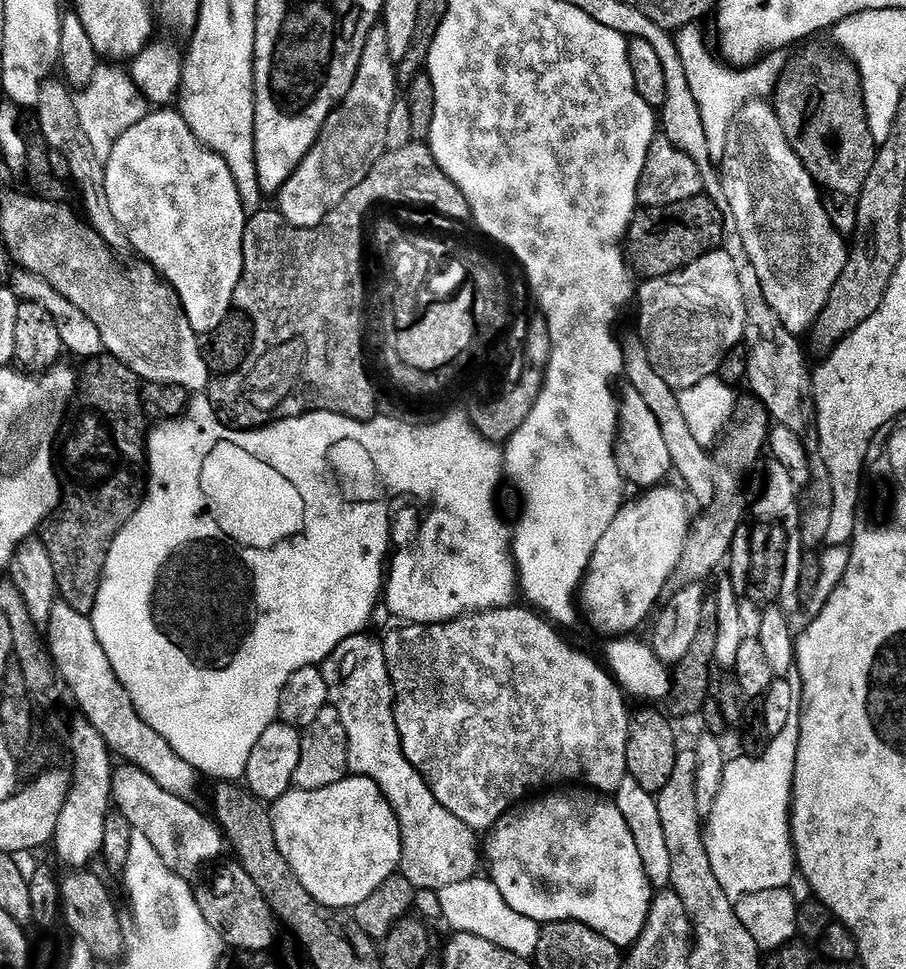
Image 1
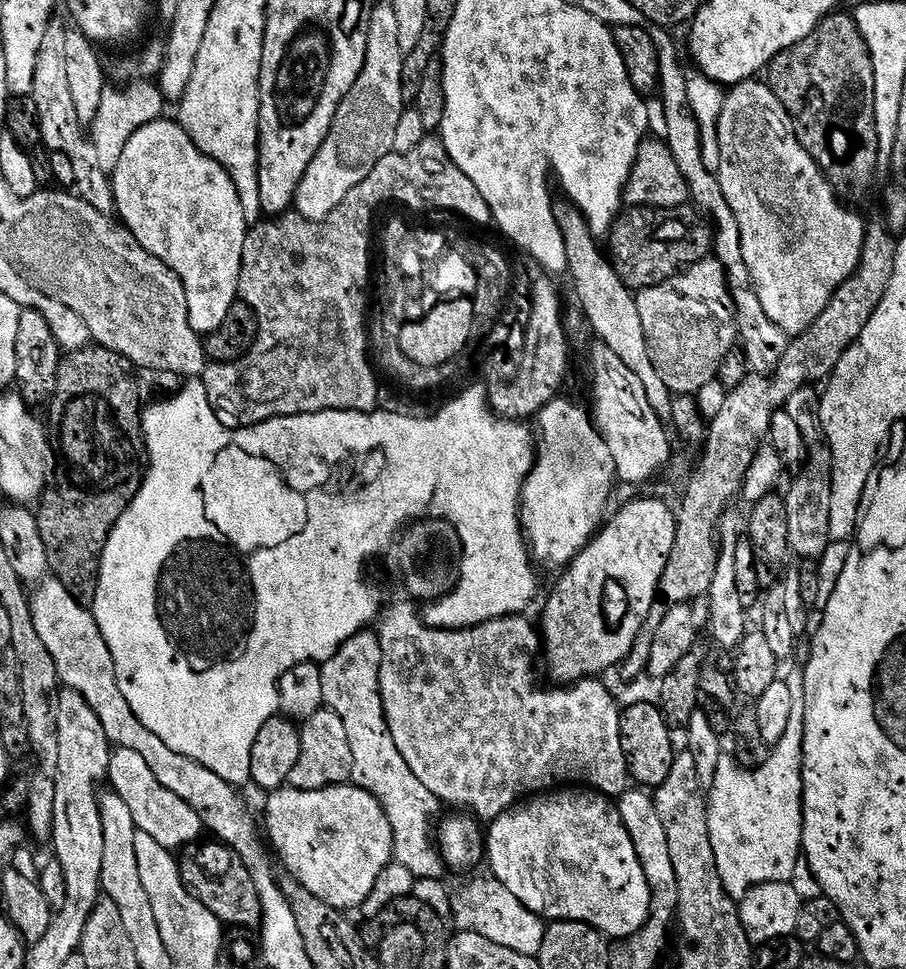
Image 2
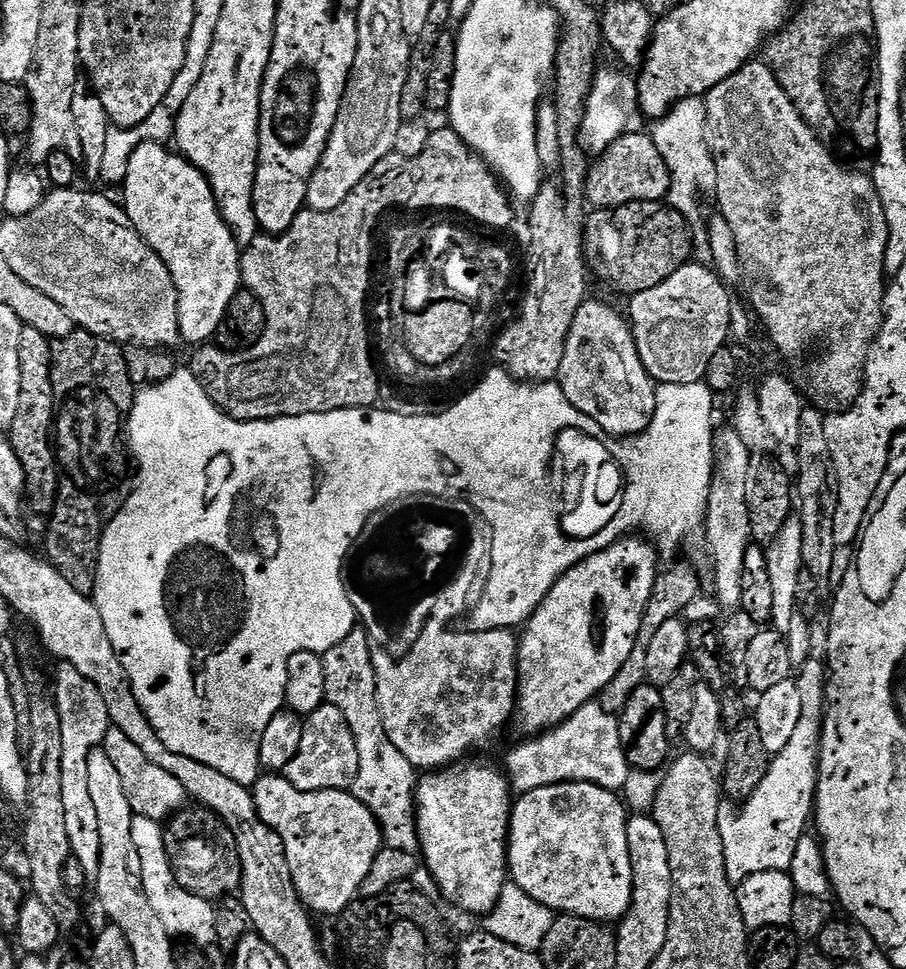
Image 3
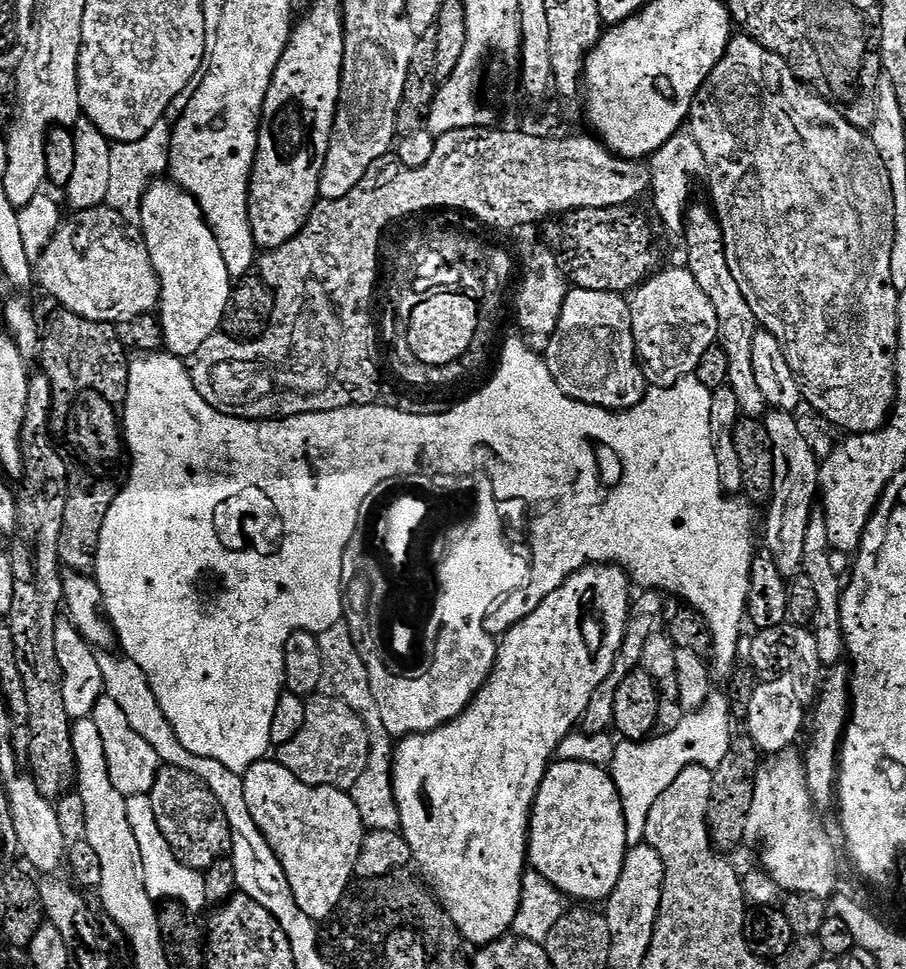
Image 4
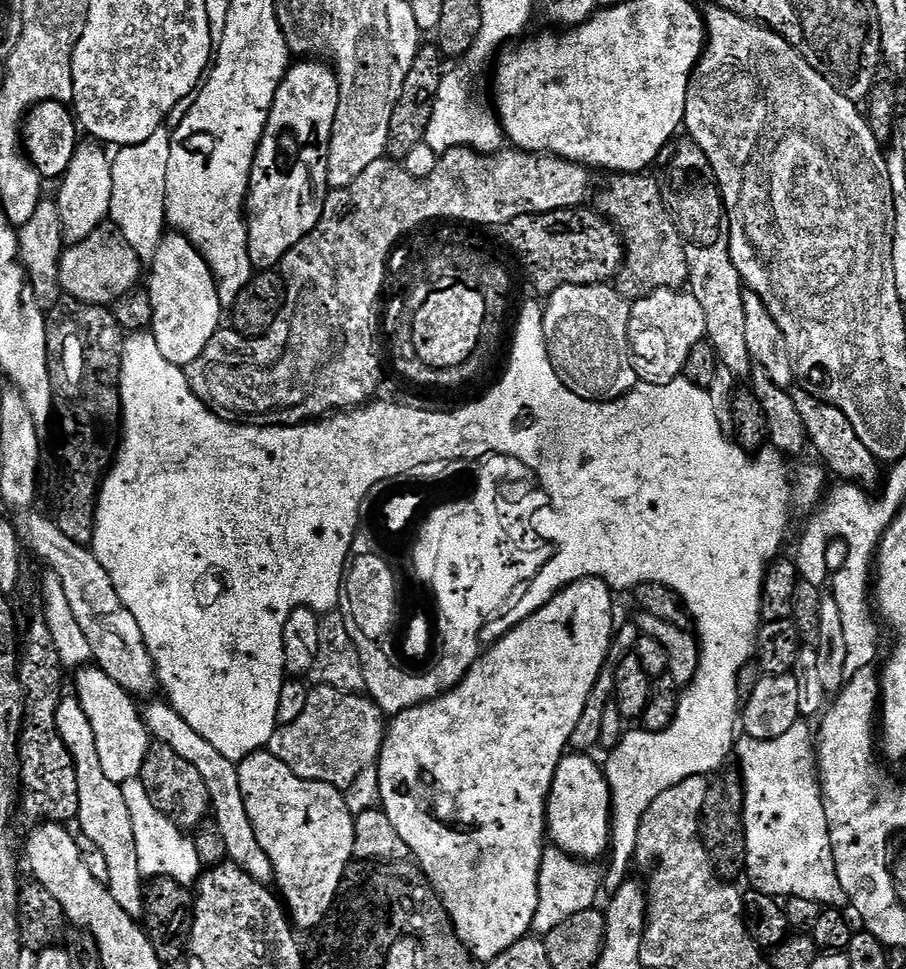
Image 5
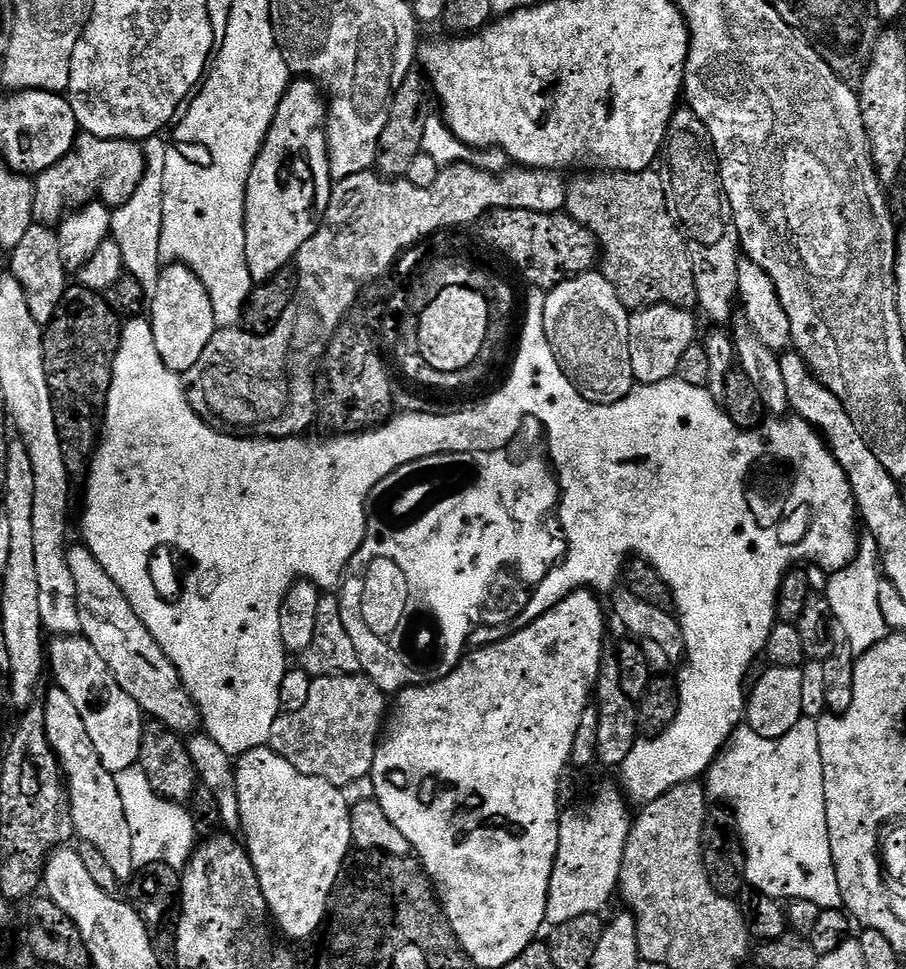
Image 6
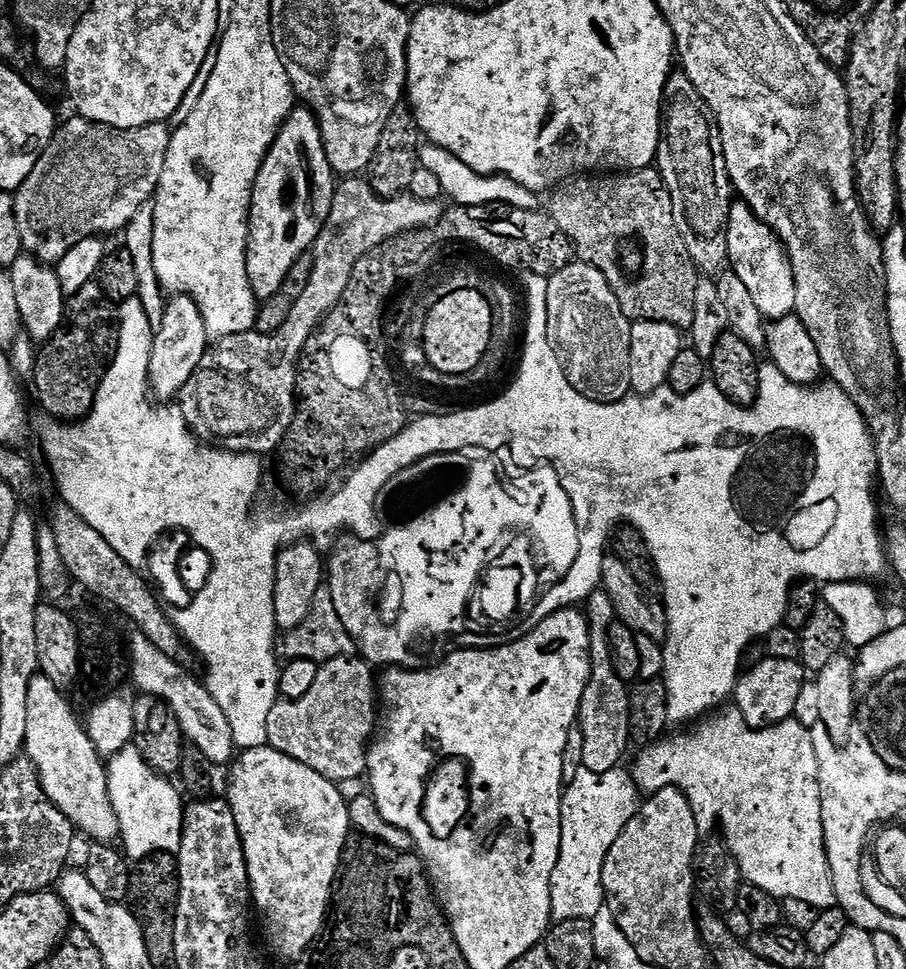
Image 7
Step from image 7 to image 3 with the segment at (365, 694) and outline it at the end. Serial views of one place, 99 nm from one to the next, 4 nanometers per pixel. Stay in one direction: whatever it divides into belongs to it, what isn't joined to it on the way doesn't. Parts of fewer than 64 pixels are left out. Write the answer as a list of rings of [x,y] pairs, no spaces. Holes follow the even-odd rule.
[[[325,703],[305,717],[302,740],[296,756],[282,774],[298,790],[320,792],[322,789],[351,789],[358,774],[358,748],[345,715],[333,704]]]

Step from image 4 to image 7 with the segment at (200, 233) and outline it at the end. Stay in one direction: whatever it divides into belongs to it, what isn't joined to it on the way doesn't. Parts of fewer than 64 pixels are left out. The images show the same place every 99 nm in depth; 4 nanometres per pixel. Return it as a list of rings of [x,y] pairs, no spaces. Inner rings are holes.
[[[173,295],[164,305],[161,328],[152,337],[148,383],[153,397],[160,402],[175,401],[186,382],[190,382],[190,374],[198,370],[209,347],[210,337],[196,303],[189,296]]]

